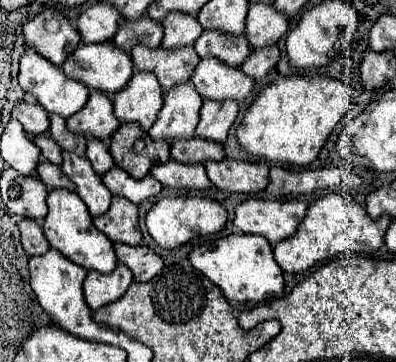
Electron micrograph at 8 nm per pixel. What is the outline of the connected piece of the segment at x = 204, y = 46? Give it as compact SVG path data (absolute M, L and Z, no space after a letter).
M203 31L201 37L195 41L195 51L201 59L217 57L229 67L239 67L251 53L251 47L245 33L229 35L223 31Z

